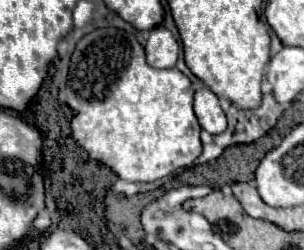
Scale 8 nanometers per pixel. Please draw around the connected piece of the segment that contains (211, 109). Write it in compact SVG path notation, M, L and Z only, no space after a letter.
M200 89L194 95L194 113L198 117L198 123L208 133L216 135L226 129L226 115L220 107L218 97L210 89Z

